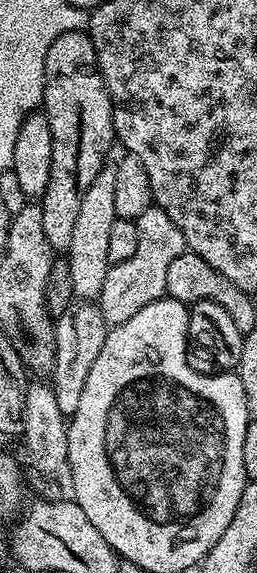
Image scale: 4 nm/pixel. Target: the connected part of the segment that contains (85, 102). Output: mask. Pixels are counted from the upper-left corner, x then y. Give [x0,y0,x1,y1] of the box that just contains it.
[39,31,114,254]

